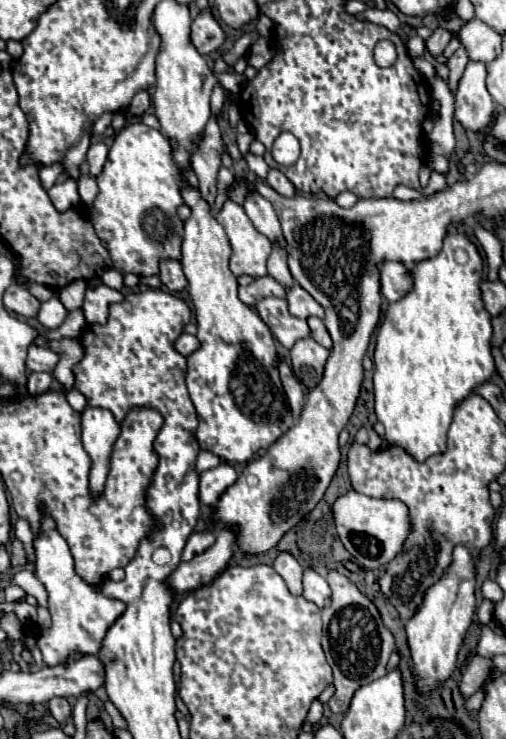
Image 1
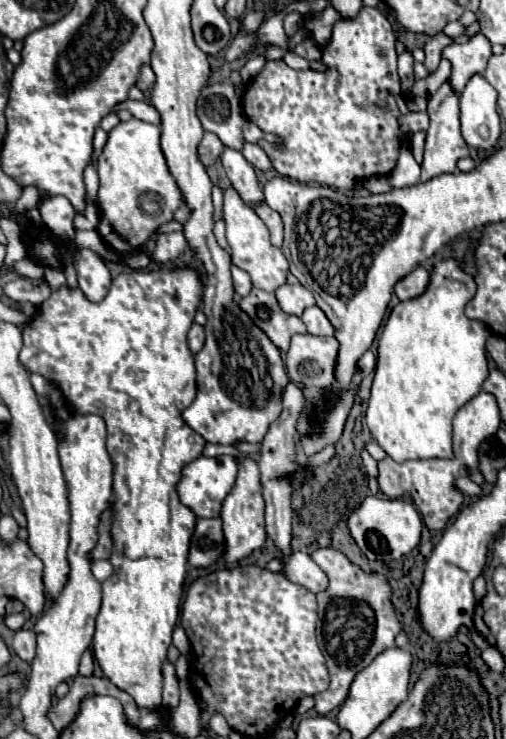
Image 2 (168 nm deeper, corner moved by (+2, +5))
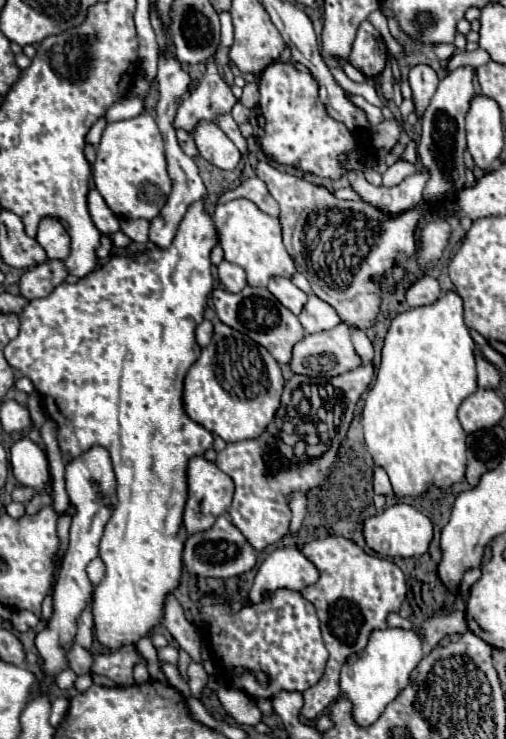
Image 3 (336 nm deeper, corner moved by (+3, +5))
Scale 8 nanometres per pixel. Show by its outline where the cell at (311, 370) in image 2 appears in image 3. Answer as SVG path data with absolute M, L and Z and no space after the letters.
M342 321L330 331L320 331L314 335L306 335L296 347L292 355L292 371L308 377L334 377L342 375L346 371L352 371L354 367L362 365L362 357L356 353L352 341L350 341L350 327Z

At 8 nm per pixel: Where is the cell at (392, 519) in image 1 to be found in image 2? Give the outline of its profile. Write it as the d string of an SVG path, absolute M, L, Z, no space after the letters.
M371 495L371 497L365 497L359 503L359 507L349 515L347 527L351 537L355 539L355 543L359 545L359 549L369 561L389 563L393 559L399 559L401 555L407 555L419 543L423 521L411 501L385 499L381 495Z

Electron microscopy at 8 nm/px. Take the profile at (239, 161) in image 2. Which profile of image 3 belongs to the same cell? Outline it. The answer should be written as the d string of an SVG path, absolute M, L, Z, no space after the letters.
M200 121L194 131L190 131L190 137L194 139L198 153L210 161L212 165L220 167L220 169L236 169L238 161L240 161L240 151L238 147L222 133L222 129L218 129L214 123L208 121Z

